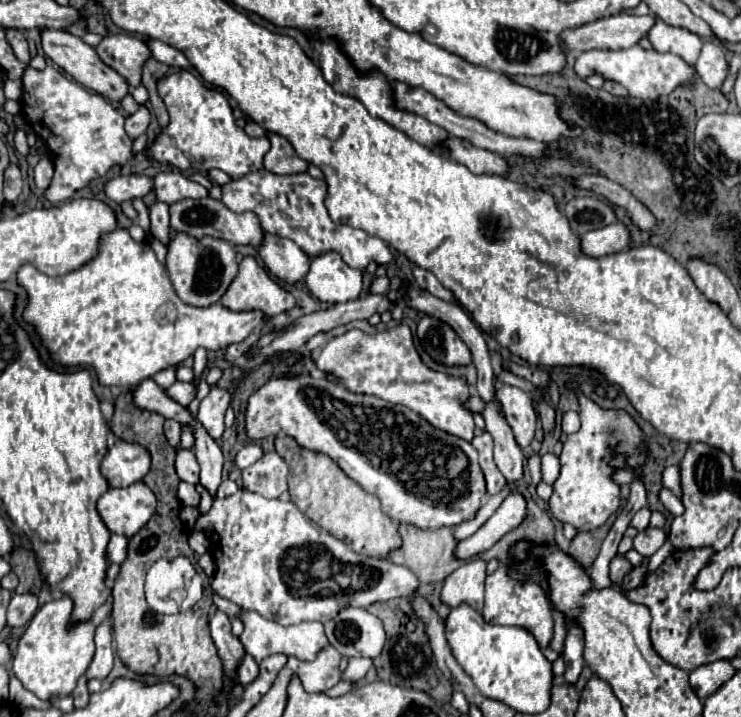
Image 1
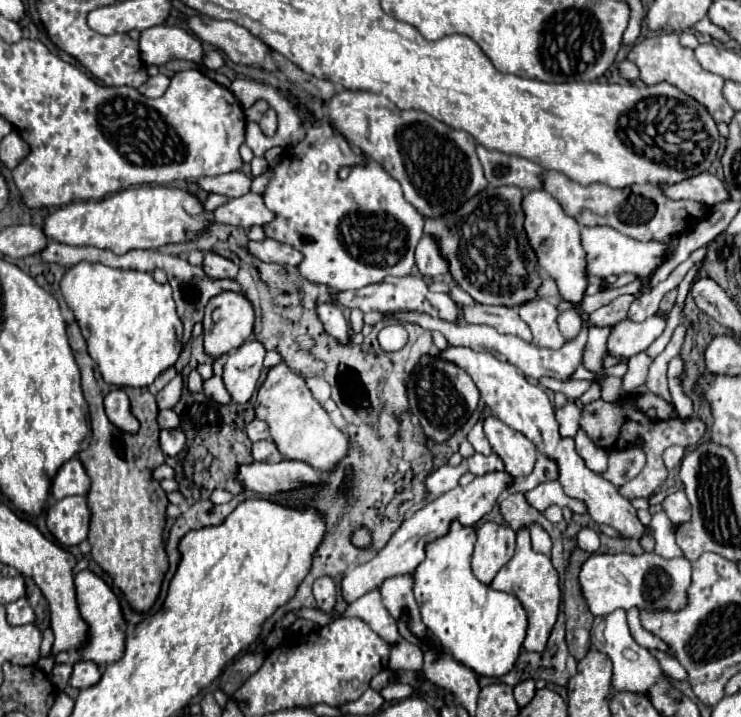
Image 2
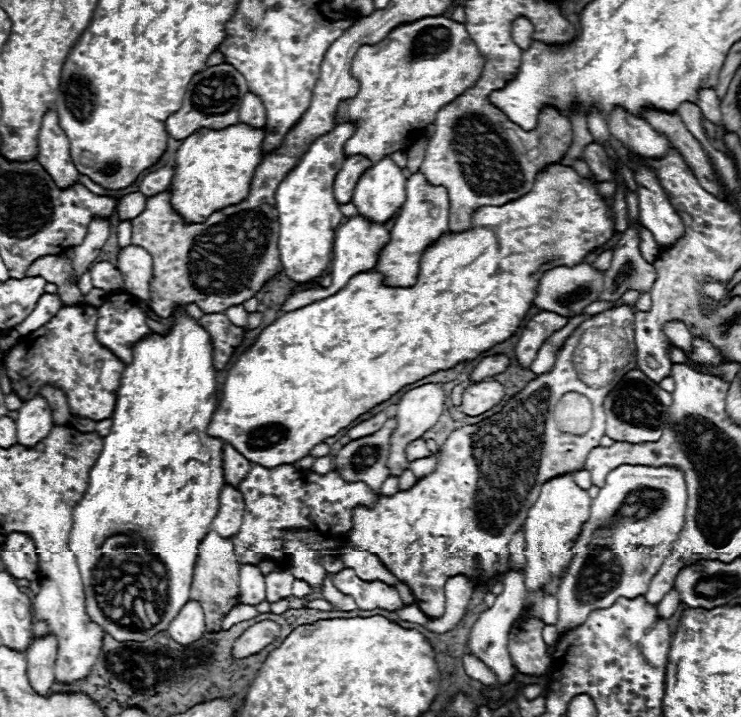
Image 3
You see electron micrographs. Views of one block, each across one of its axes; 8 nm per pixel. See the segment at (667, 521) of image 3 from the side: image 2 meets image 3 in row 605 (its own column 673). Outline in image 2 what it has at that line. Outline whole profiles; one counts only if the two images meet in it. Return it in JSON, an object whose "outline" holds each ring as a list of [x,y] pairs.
{"outline":[[[644,552],[642,556],[632,554],[592,554],[580,570],[580,586],[582,594],[588,602],[588,608],[594,616],[608,616],[610,612],[624,608],[630,610],[636,606],[638,610],[682,610],[688,604],[688,586],[690,586],[692,566],[686,558],[666,560],[654,552]]]}

